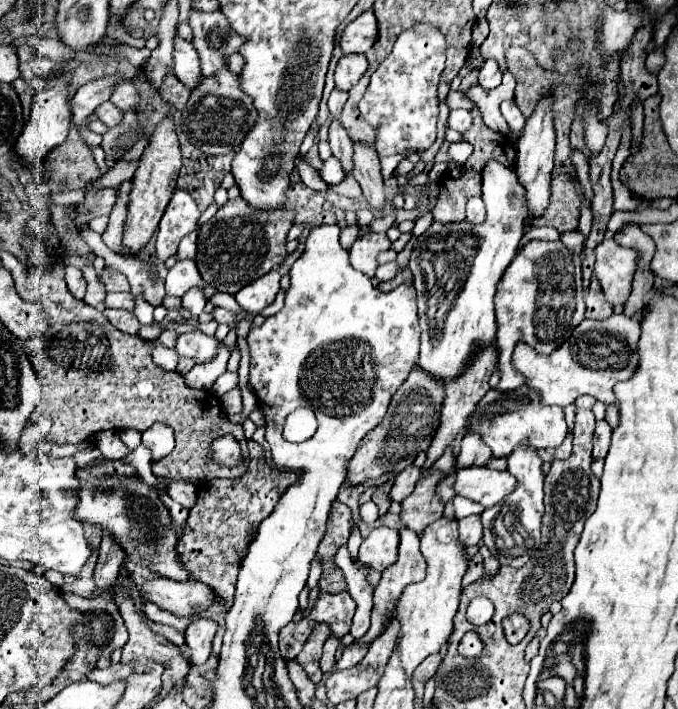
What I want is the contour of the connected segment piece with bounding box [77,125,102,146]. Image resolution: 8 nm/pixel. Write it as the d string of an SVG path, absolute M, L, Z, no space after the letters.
M86 125L78 126L77 131L88 145L101 146L102 137L89 130Z

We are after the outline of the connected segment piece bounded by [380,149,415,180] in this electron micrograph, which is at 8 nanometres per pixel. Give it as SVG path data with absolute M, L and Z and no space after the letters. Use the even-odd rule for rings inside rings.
M408 149L405 152L401 154L396 154L392 156L386 156L380 158L380 164L381 164L381 174L383 176L383 179L386 180L391 177L391 172L397 168L397 164L403 159L407 157L407 155L415 151L414 149Z

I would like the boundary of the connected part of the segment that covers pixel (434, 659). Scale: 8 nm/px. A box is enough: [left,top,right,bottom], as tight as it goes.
[415,654,441,682]

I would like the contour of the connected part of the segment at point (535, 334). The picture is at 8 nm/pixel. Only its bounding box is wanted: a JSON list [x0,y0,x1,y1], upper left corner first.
[495,240,585,392]

